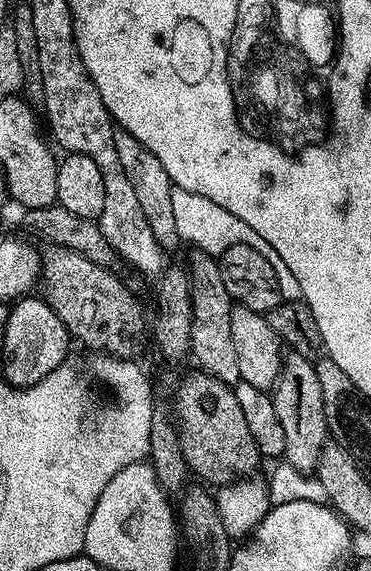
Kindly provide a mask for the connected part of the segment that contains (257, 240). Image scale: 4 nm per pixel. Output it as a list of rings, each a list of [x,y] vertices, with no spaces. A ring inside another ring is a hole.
[[[175,187],[172,191],[172,216],[176,222],[179,238],[183,242],[192,243],[191,246],[197,249],[203,249],[212,258],[221,257],[222,253],[228,251],[228,247],[233,245],[247,245],[260,251],[260,255],[264,255],[264,259],[268,259],[272,271],[276,271],[276,279],[280,283],[283,301],[302,300],[300,283],[296,283],[292,271],[288,271],[288,263],[284,263],[284,259],[280,259],[280,255],[276,255],[274,248],[260,235],[256,235],[256,231],[252,231],[252,227],[248,227],[248,223],[244,223],[244,219],[238,219],[236,215],[232,215],[232,211],[226,211],[224,207],[220,207],[220,203],[212,203],[212,199],[204,199],[204,195],[195,195],[192,191],[184,191]]]

